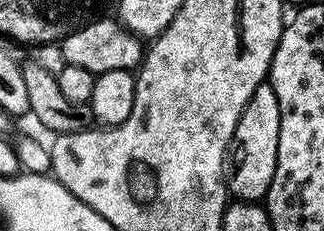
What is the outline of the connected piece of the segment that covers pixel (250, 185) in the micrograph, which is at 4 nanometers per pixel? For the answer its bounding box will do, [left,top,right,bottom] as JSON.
[225,81,281,203]

